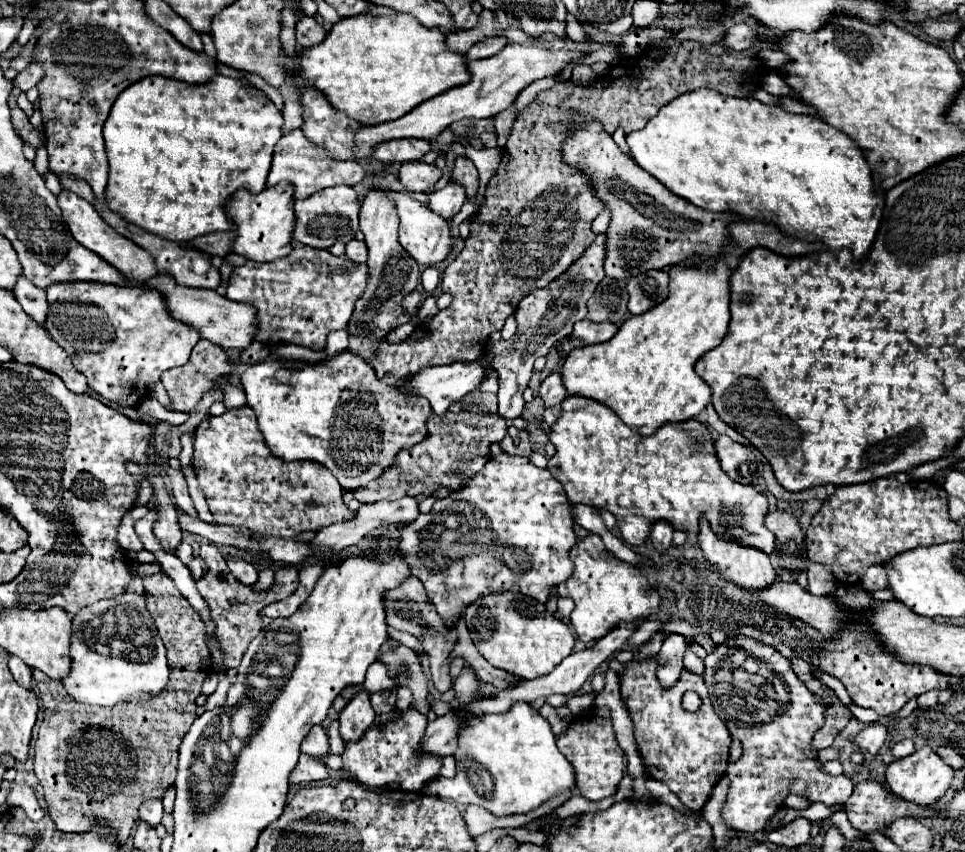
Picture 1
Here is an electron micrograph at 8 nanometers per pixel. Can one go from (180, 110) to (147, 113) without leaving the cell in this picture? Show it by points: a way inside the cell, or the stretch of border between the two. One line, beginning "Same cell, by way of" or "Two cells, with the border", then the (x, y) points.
Same cell, by way of (162, 100)

